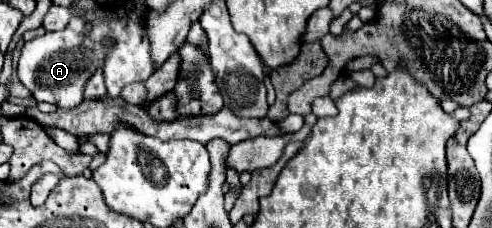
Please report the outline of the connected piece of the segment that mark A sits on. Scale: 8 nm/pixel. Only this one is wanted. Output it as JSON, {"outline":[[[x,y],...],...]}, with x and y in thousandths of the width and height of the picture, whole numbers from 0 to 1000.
{"outline":[[[144,83],[132,127],[91,145],[87,162],[71,162],[47,197],[35,276],[35,338],[63,399],[75,452],[91,443],[128,478],[148,478],[169,443],[177,338],[185,338],[217,250],[217,215],[209,215],[201,180],[185,180],[177,145],[185,145],[185,127],[177,127],[173,92]]]}

